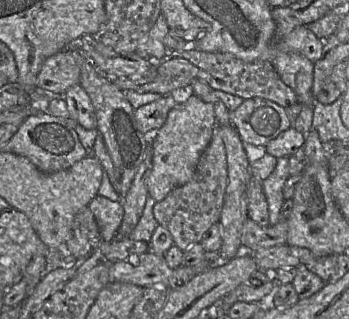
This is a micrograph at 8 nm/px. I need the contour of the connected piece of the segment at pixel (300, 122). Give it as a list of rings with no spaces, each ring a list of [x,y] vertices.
[[[278,52],[272,64],[281,80],[295,92],[302,106],[293,127],[307,135],[313,129],[313,105],[316,101],[312,93],[314,63],[299,53]]]

